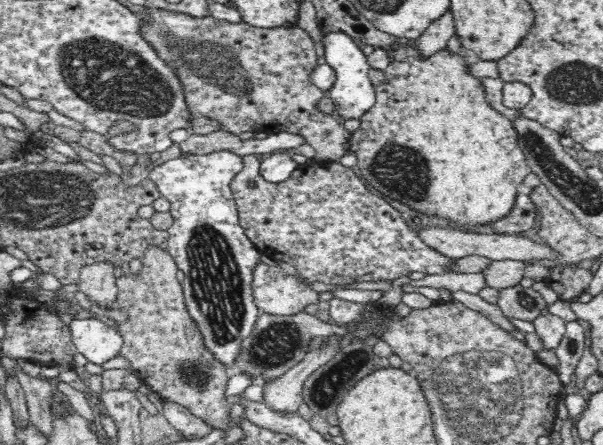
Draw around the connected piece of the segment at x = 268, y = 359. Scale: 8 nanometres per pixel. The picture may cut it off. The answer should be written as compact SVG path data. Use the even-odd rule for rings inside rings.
M305 311L291 316L260 313L251 334L239 342L234 364L241 373L251 377L251 384L259 376L263 378L263 384L265 384L265 382L279 378L287 370L299 364L310 349L313 340L333 334L342 336L347 335L347 332L343 326L332 321L321 321L319 317L309 315Z

